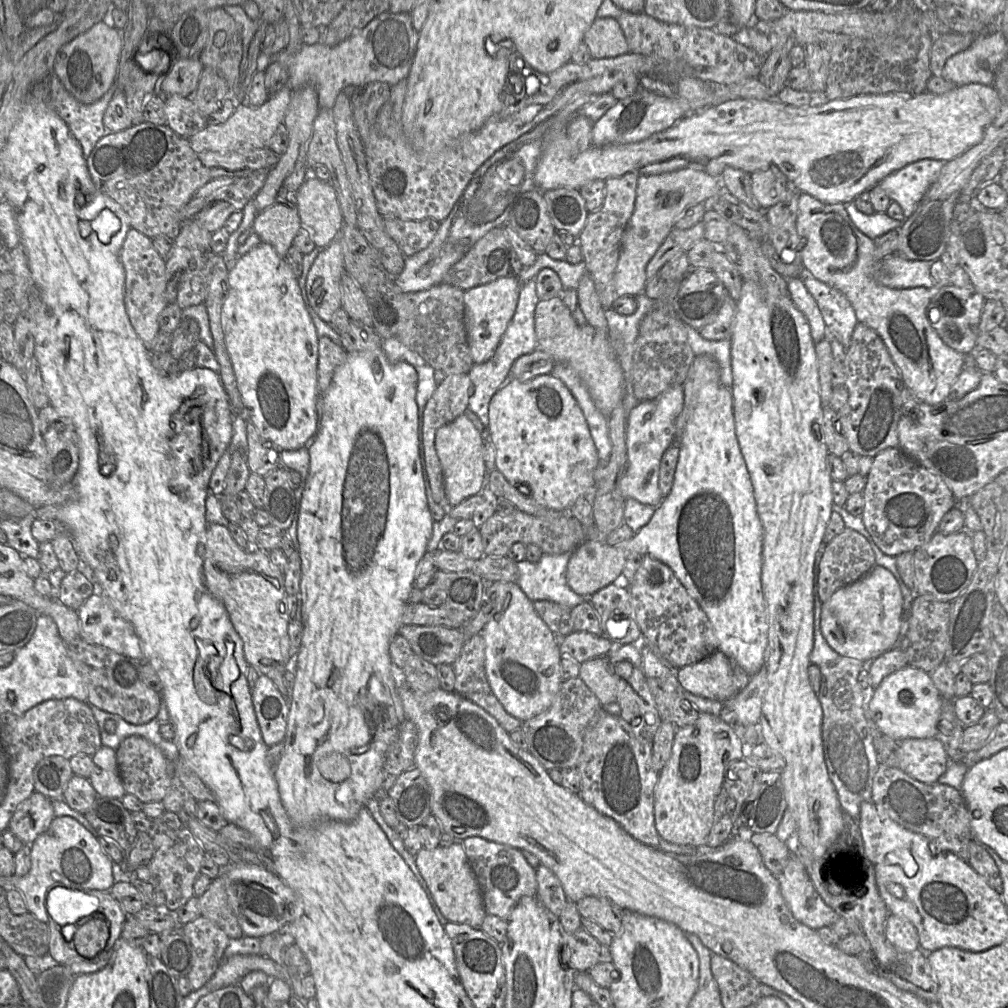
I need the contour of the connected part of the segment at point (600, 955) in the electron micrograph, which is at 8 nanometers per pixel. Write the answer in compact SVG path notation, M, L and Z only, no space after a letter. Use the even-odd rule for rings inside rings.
M583 927L574 933L562 930L562 962L575 971L589 971L599 963L612 962L609 946L599 943Z

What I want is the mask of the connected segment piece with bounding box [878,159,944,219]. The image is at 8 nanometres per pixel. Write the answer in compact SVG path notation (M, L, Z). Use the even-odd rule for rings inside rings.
M919 160L885 177L878 186L891 201L900 204L907 219L914 214L931 185L937 180L943 165L941 160Z

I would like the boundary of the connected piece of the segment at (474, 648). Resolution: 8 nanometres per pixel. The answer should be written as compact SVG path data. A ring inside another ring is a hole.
M480 634L467 638L452 667L456 693L482 707L508 733L521 727L522 721L510 715L491 690L485 671L485 640Z

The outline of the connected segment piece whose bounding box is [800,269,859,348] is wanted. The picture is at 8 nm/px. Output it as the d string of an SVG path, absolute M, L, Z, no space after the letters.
M806 269L800 277L817 302L830 334L848 348L854 329L859 323L849 300L842 292L816 279Z

